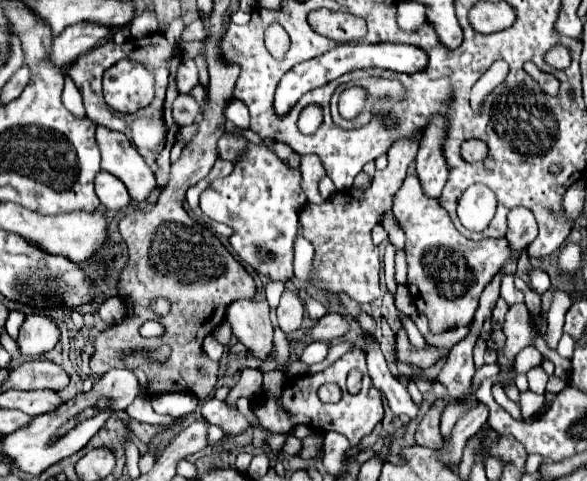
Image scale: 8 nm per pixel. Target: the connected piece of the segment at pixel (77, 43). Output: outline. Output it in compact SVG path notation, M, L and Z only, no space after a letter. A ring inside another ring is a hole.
M78 23L62 31L50 47L50 65L54 67L64 67L70 61L74 61L80 53L90 51L102 37L108 35L110 29L94 23Z

